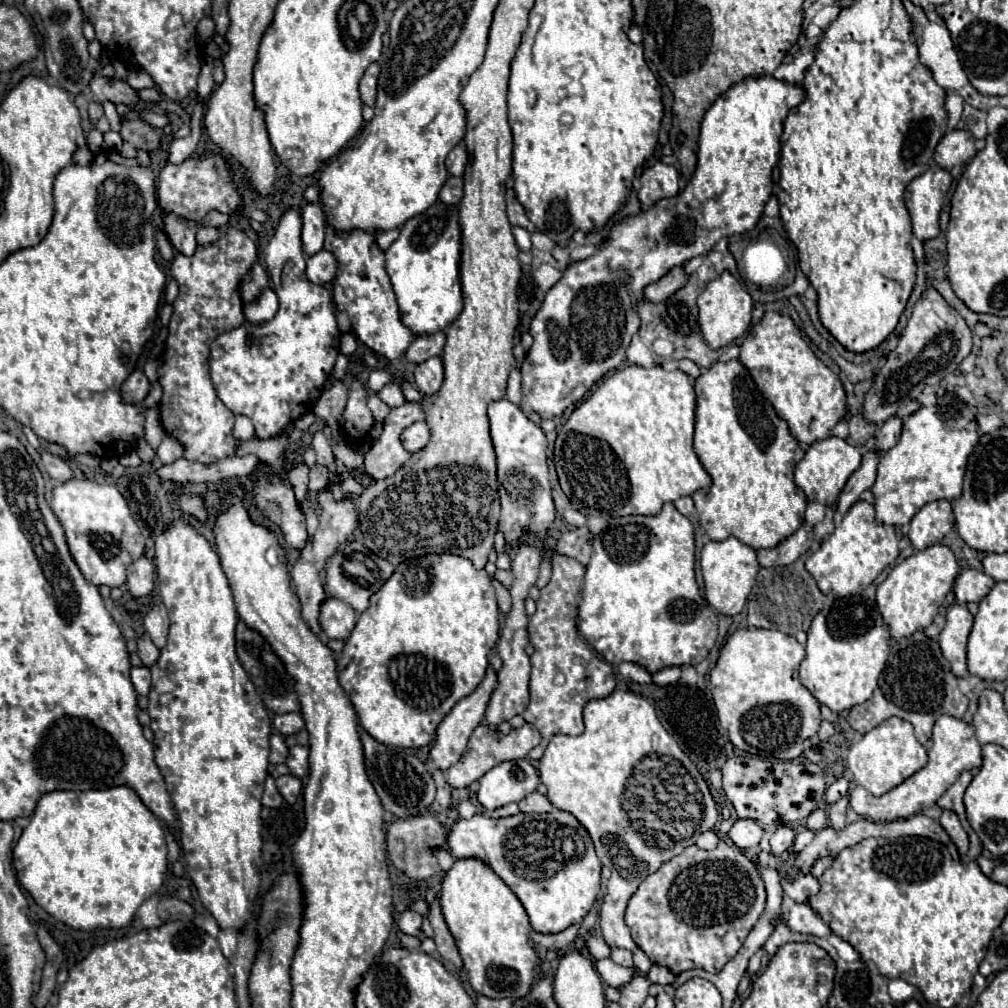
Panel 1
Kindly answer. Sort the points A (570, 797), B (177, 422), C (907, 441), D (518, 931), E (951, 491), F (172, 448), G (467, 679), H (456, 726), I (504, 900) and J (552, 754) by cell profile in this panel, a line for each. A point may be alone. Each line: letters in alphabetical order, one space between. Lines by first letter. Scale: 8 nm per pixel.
A J
B
C E
D I
F
G
H

